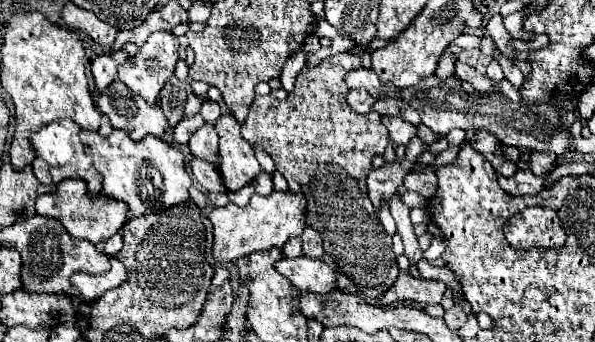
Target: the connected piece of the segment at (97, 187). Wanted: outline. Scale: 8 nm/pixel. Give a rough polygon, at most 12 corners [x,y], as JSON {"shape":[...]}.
{"shape":[[49,123],[31,135],[41,183],[83,179],[89,197],[101,179],[83,151],[79,125]]}

